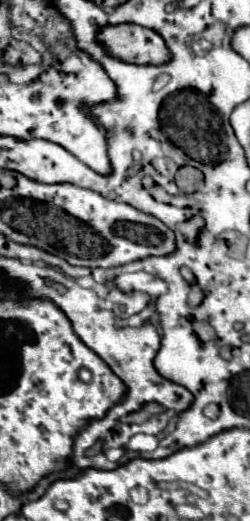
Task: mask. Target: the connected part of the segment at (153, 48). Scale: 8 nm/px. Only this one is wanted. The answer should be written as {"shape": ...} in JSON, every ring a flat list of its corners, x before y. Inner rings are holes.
{"shape":[[107,24,99,28,95,40,107,54,129,64,163,64,169,60,165,40,157,32,137,24]]}

